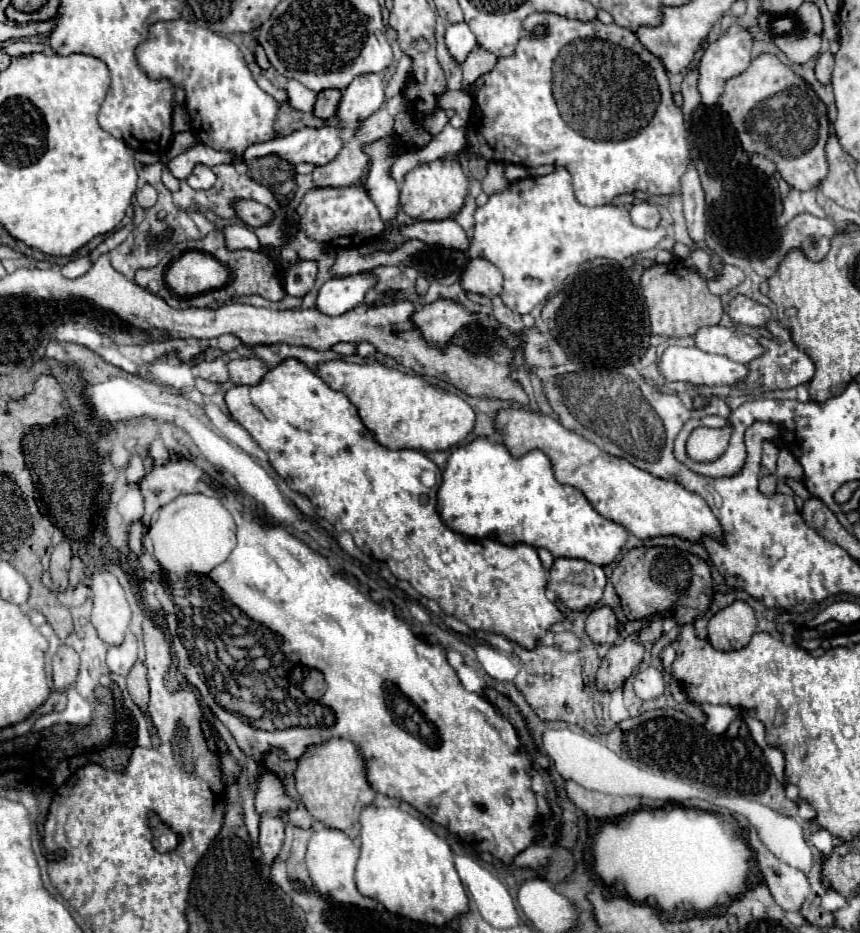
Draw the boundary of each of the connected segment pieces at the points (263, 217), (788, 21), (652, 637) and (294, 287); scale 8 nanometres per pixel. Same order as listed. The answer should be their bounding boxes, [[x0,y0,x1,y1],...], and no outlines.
[[235,200,273,228],[771,16,797,34],[639,616,663,644],[285,260,317,296]]

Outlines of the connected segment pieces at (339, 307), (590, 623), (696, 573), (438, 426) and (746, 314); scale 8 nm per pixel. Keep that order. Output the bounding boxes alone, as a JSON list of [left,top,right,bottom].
[[315,272,377,316],[585,606,619,644],[611,546,713,624],[317,360,475,450],[729,296,771,326]]

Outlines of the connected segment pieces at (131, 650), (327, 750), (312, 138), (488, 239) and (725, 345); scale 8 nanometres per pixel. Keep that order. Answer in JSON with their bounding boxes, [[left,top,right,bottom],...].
[[107,634,137,674],[295,738,375,838],[241,124,343,166],[469,168,665,314],[695,326,765,364]]

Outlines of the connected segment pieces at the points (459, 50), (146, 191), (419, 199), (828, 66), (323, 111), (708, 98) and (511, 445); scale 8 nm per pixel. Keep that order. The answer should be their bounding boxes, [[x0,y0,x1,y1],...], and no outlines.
[[445,22,477,64],[135,184,157,210],[399,158,469,220],[815,52,833,84],[315,90,341,120],[699,24,753,106],[495,408,721,542]]

